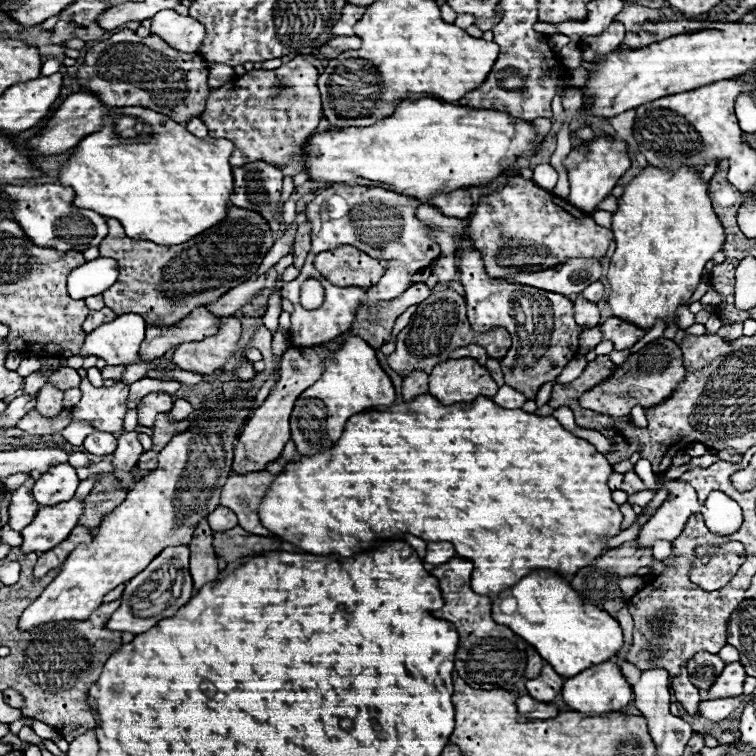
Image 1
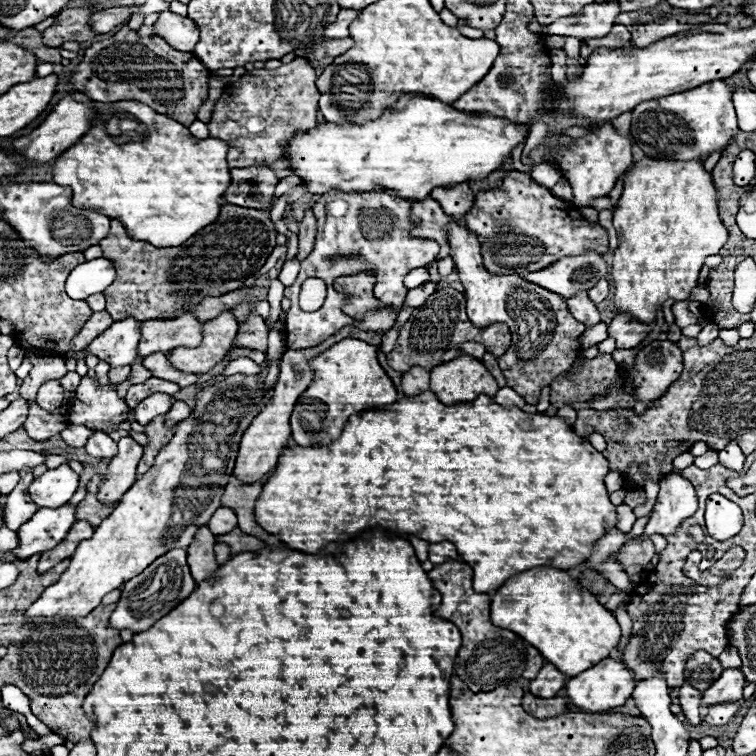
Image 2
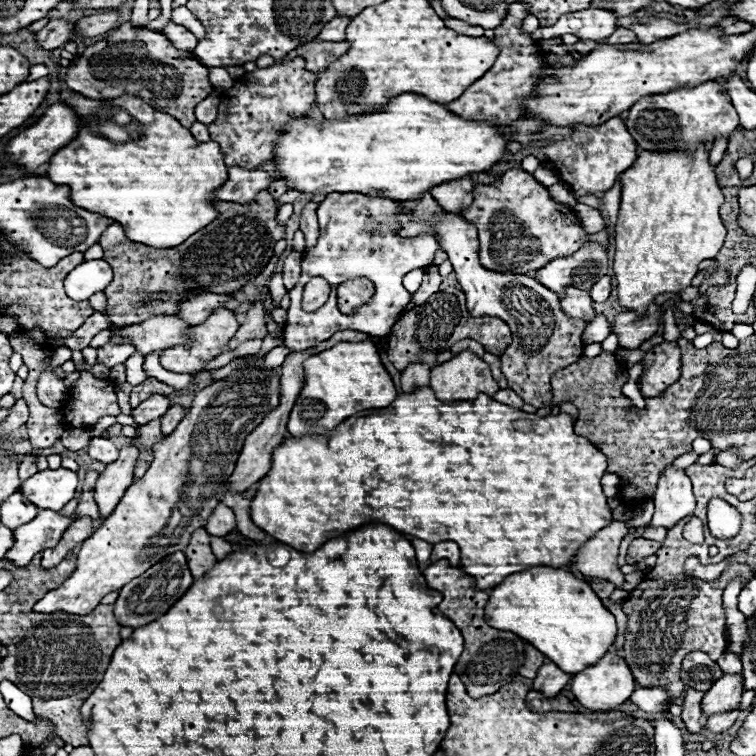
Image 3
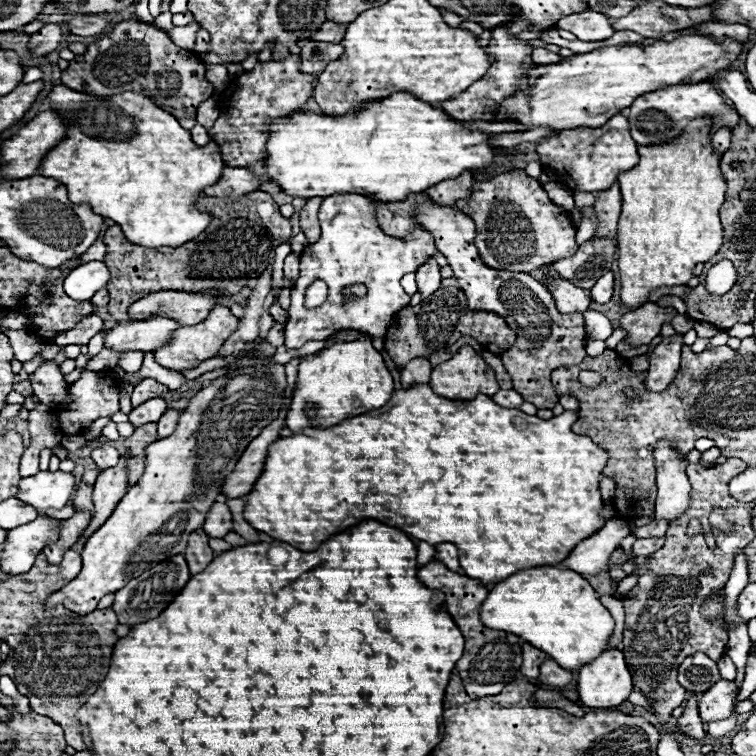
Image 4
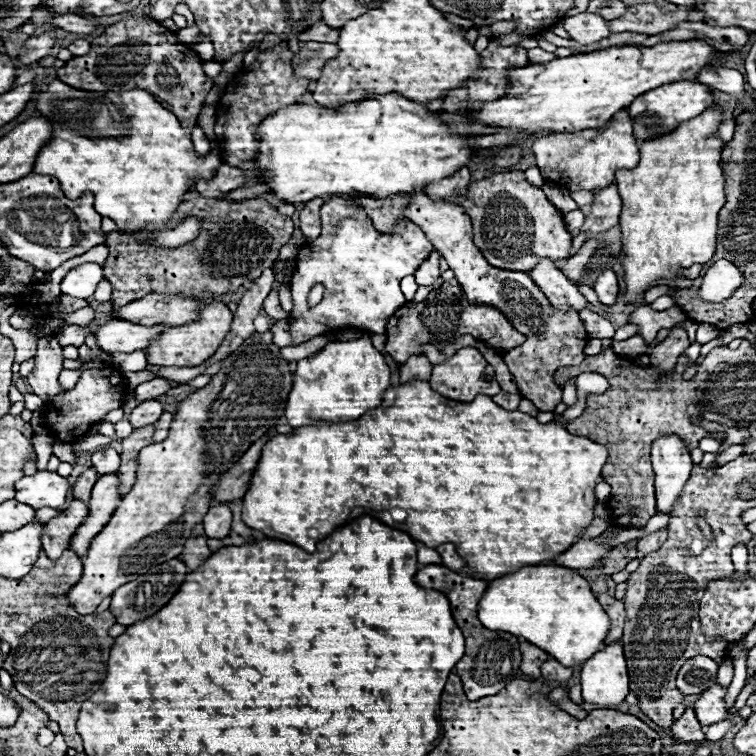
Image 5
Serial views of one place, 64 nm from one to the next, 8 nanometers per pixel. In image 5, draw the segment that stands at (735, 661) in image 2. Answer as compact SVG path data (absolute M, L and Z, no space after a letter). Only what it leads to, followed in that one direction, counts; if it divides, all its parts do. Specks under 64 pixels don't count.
M726 658L726 660L720 664L720 668L718 668L718 684L728 686L728 684L732 682L732 676L734 676L734 670L732 670L730 660Z

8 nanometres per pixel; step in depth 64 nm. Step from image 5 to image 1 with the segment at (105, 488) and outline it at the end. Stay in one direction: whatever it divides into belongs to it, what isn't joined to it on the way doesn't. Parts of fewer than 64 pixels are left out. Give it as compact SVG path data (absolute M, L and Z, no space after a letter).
M136 430L124 432L124 434L118 438L118 448L116 448L116 452L114 452L114 474L116 474L116 478L118 478L126 488L130 488L130 484L132 484L130 472L132 472L132 468L136 466L140 454L144 452L144 450L142 450L142 444L140 444L140 440L138 440L138 434L140 434L140 432L136 432Z

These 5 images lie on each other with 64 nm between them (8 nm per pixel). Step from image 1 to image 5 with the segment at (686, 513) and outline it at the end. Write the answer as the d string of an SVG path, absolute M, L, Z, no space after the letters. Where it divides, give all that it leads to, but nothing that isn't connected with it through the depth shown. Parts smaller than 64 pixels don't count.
M662 436L652 444L652 466L656 474L658 512L670 514L690 478L690 450L686 450L678 436Z

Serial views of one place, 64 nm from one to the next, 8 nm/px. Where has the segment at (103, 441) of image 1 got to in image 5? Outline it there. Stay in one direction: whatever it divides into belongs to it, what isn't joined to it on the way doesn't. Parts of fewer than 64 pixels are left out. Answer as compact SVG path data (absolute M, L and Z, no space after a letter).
M100 448L92 454L92 466L96 468L98 474L108 474L116 472L120 468L120 454L114 448Z

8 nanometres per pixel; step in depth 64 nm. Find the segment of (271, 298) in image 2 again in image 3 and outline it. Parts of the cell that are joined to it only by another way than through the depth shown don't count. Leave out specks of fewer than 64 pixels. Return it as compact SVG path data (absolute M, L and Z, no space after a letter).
M280 274L272 276L268 288L270 288L270 296L272 296L274 308L280 308L280 298L286 294L286 288L284 288L284 284L282 284L282 276L280 276Z

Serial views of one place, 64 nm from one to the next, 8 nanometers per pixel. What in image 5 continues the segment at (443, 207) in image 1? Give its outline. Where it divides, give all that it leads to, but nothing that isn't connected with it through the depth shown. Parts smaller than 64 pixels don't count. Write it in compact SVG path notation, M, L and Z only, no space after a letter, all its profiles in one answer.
M460 168L454 176L444 178L440 182L432 182L424 188L424 192L432 198L432 200L452 200L454 196L462 196L464 192L468 192L468 184L470 184L470 170L468 168Z

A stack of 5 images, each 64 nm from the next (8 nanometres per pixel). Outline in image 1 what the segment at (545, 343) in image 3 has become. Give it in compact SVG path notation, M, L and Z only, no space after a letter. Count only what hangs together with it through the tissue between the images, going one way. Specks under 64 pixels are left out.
M462 238L458 242L456 256L460 268L460 282L466 290L464 298L468 302L468 320L472 328L478 332L506 328L510 332L512 346L500 362L504 382L534 400L538 388L554 380L578 352L578 336L584 328L574 322L572 300L540 288L508 284L502 278L490 278L484 272L480 254L474 250L472 240Z

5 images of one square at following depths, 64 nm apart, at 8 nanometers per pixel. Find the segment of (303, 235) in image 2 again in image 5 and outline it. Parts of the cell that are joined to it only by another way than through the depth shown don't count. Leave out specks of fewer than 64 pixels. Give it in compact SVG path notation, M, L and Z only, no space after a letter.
M322 198L310 200L310 202L306 202L304 210L300 212L300 230L308 242L312 242L320 236L320 206L322 204L324 204Z

